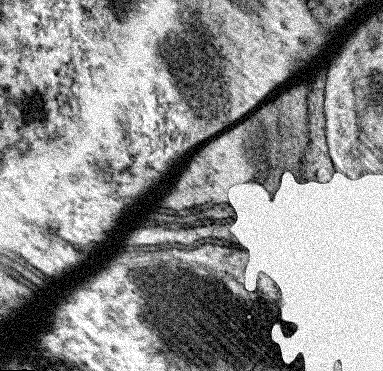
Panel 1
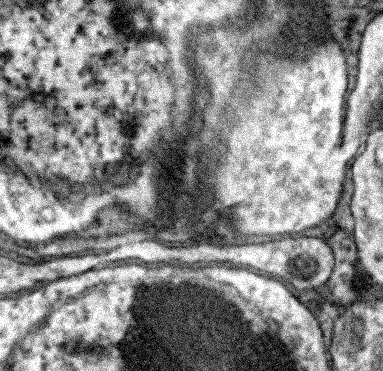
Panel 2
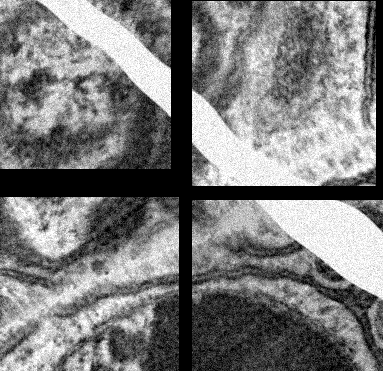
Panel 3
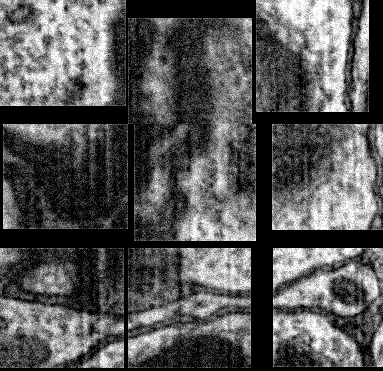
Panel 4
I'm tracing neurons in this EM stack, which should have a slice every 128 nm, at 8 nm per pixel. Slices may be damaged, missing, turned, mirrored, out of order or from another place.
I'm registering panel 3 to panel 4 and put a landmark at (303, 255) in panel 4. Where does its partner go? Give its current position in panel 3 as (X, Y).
(313, 173)

